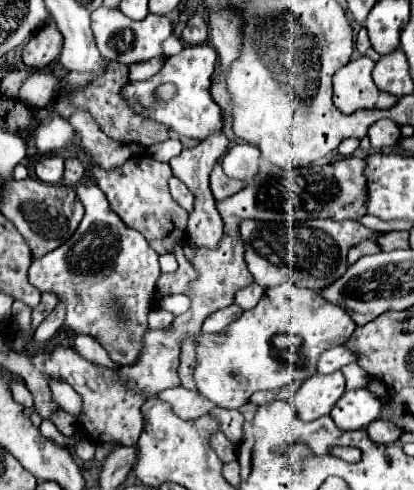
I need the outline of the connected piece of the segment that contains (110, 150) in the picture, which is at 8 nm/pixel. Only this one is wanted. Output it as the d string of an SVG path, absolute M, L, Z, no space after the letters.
M75 111L67 121L83 137L81 149L87 151L91 155L91 159L97 161L105 169L123 165L129 157L135 155L135 149L141 147L137 143L119 143L119 141L113 141L111 137L107 137L99 129L99 125L93 121L89 111Z

